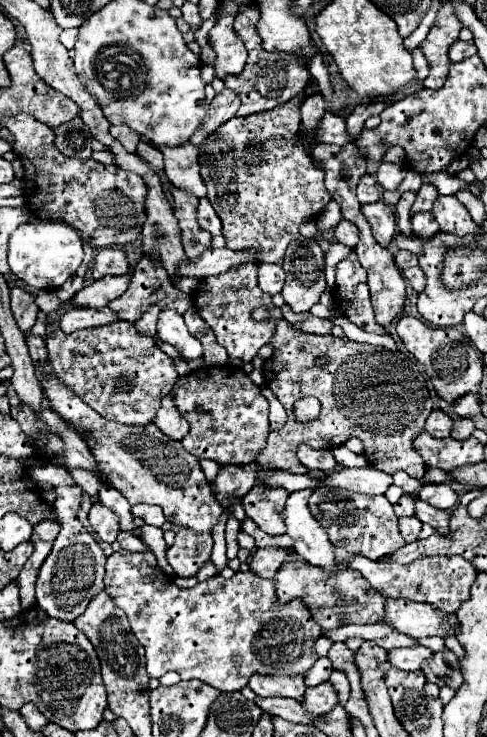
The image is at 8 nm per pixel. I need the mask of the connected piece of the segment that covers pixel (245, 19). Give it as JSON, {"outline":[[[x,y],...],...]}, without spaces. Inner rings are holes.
{"outline":[[[247,7],[245,11],[241,11],[235,17],[235,23],[233,23],[235,33],[241,37],[241,41],[245,43],[245,47],[249,51],[243,73],[237,77],[225,79],[225,87],[233,89],[241,99],[241,107],[239,107],[237,115],[251,115],[251,113],[259,113],[259,111],[267,111],[277,105],[283,105],[287,99],[297,97],[309,85],[309,71],[305,69],[305,65],[301,61],[297,61],[295,55],[269,53],[269,51],[261,49],[261,39],[257,37],[257,29],[255,29],[257,21],[259,21],[259,9]]]}

